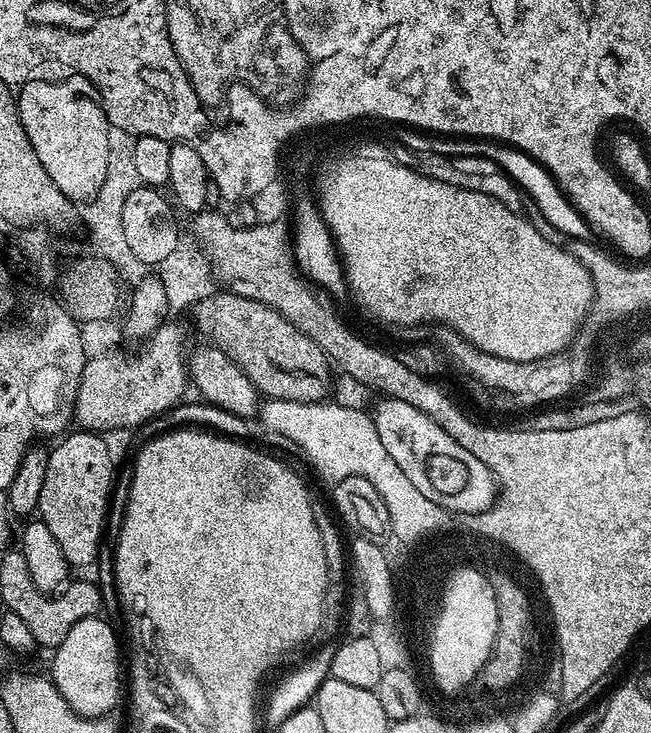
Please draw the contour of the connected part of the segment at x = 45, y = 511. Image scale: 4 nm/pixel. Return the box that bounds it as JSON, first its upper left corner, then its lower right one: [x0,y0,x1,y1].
[38,430,113,568]

